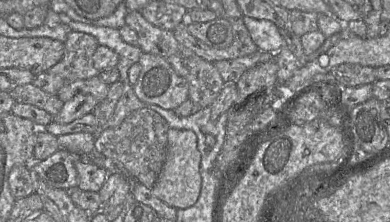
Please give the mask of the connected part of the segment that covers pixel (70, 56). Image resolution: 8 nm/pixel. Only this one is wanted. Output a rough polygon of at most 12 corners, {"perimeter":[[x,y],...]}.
{"perimeter":[[71,31],[62,59],[33,84],[57,95],[66,84],[99,75],[97,39]]}

